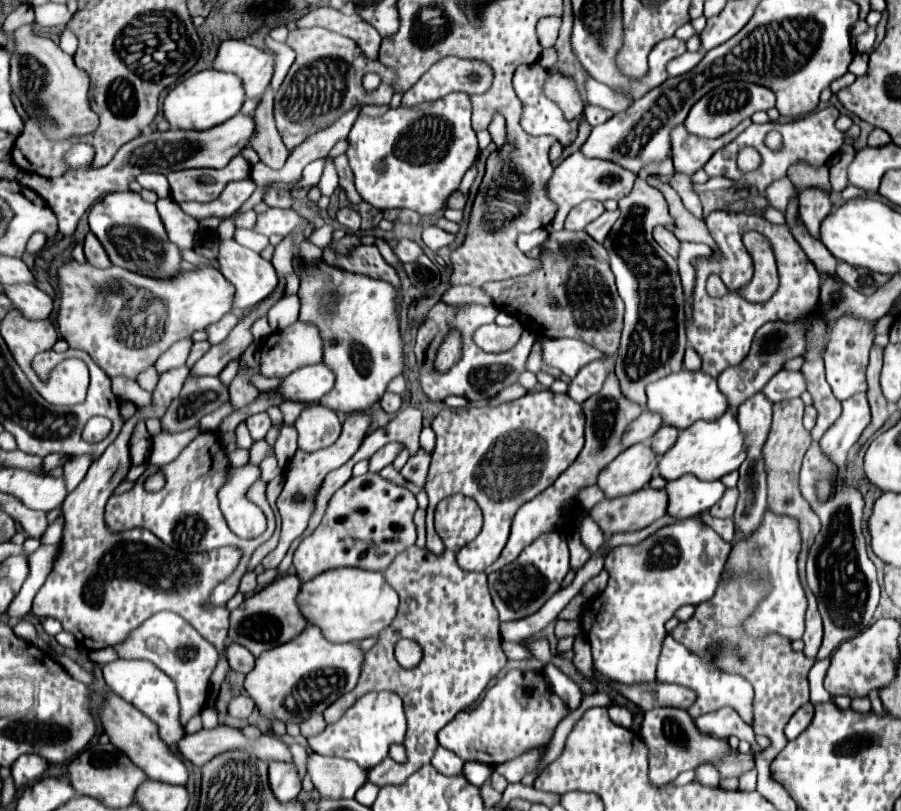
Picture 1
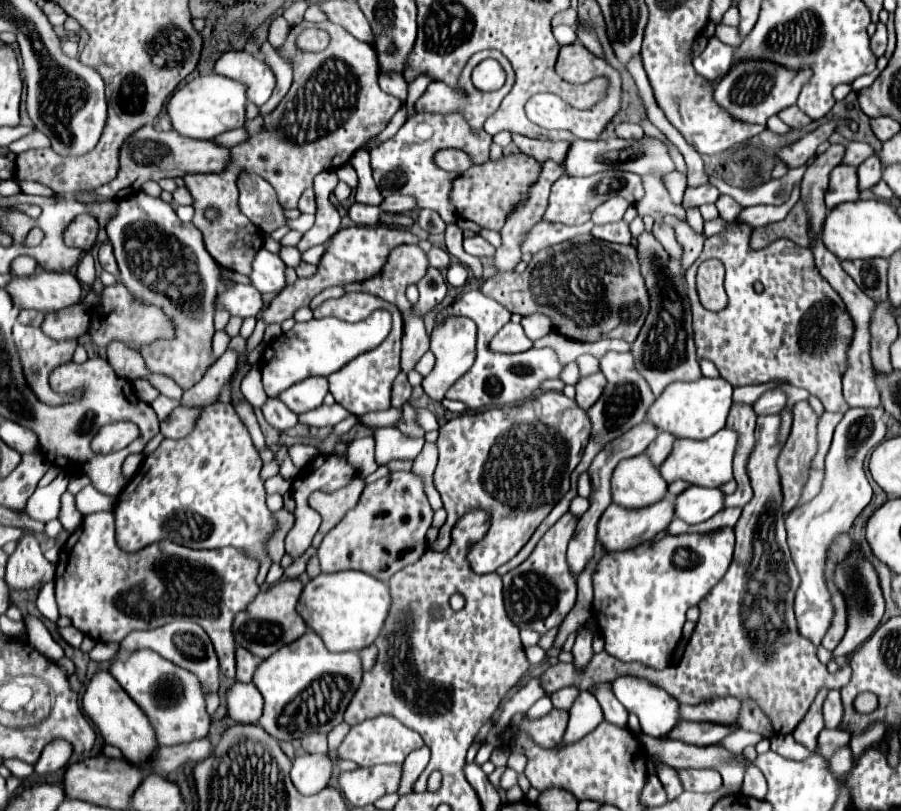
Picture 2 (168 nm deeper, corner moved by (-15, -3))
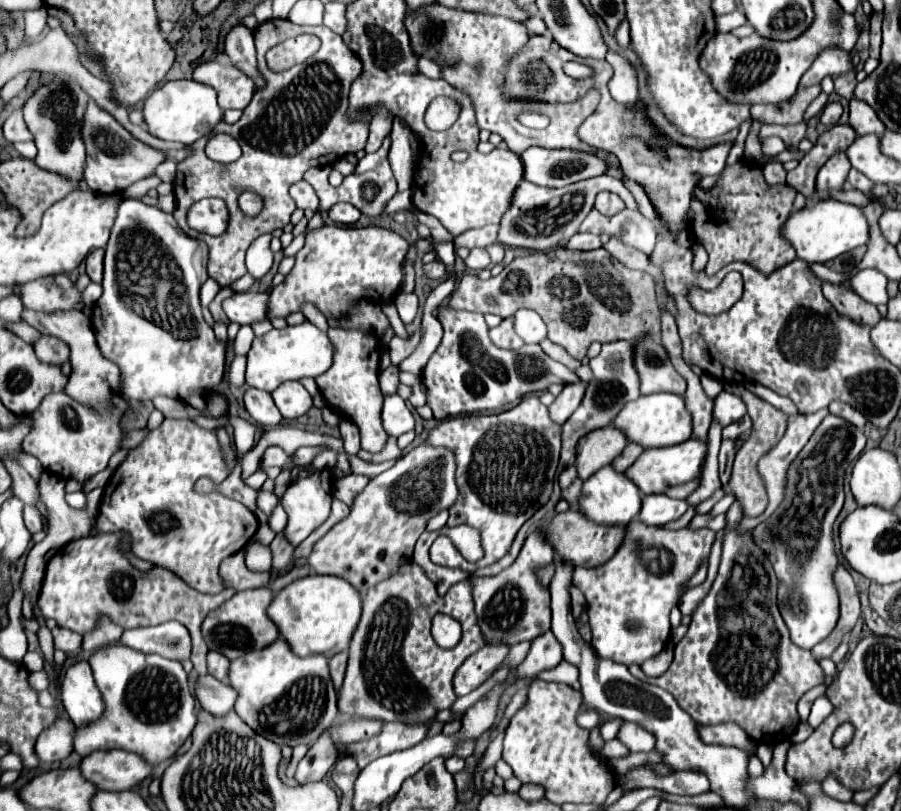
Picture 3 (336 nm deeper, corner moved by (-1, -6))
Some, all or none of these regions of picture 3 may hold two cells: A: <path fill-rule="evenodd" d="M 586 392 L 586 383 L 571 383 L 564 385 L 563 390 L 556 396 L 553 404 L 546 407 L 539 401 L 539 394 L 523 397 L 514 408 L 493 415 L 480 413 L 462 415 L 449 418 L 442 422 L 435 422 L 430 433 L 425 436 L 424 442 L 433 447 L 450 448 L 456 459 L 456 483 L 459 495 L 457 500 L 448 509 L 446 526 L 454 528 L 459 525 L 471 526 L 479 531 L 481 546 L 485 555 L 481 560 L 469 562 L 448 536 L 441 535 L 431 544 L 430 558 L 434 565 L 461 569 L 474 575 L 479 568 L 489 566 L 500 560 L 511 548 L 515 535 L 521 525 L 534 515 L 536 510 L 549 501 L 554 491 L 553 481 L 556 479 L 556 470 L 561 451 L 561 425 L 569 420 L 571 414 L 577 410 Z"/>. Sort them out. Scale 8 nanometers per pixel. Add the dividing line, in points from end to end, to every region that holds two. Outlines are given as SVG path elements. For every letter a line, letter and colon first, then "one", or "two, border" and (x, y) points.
A: two, border (548, 407), (548, 415), (560, 425)

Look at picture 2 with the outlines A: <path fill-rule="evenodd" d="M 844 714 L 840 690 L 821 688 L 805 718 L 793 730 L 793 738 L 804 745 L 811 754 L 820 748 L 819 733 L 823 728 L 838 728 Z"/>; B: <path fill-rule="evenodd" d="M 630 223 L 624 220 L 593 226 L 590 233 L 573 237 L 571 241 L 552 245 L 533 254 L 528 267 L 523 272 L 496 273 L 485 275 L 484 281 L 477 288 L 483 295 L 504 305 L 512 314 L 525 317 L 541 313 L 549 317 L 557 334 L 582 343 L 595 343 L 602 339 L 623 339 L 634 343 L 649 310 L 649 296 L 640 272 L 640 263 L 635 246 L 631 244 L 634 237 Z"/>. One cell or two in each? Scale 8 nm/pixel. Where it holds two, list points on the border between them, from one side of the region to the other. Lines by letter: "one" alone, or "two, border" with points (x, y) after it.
A: two, border (828, 690), (821, 703), (825, 727)
B: two, border (590, 232), (592, 236), (602, 240), (630, 244)

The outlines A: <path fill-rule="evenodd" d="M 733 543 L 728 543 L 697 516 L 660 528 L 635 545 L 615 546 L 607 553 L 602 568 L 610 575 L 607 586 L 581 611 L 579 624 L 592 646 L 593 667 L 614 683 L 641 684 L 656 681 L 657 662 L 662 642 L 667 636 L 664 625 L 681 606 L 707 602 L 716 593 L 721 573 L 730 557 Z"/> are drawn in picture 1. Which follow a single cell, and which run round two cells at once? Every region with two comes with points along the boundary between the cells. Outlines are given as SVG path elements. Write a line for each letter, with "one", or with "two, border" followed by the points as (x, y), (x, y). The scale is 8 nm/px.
A: one

